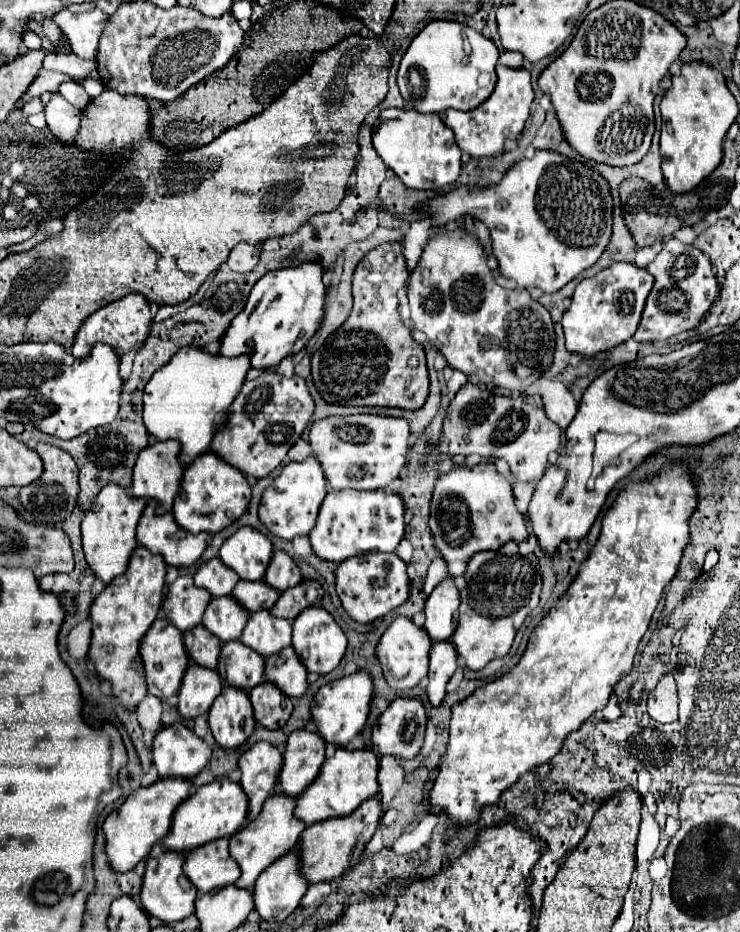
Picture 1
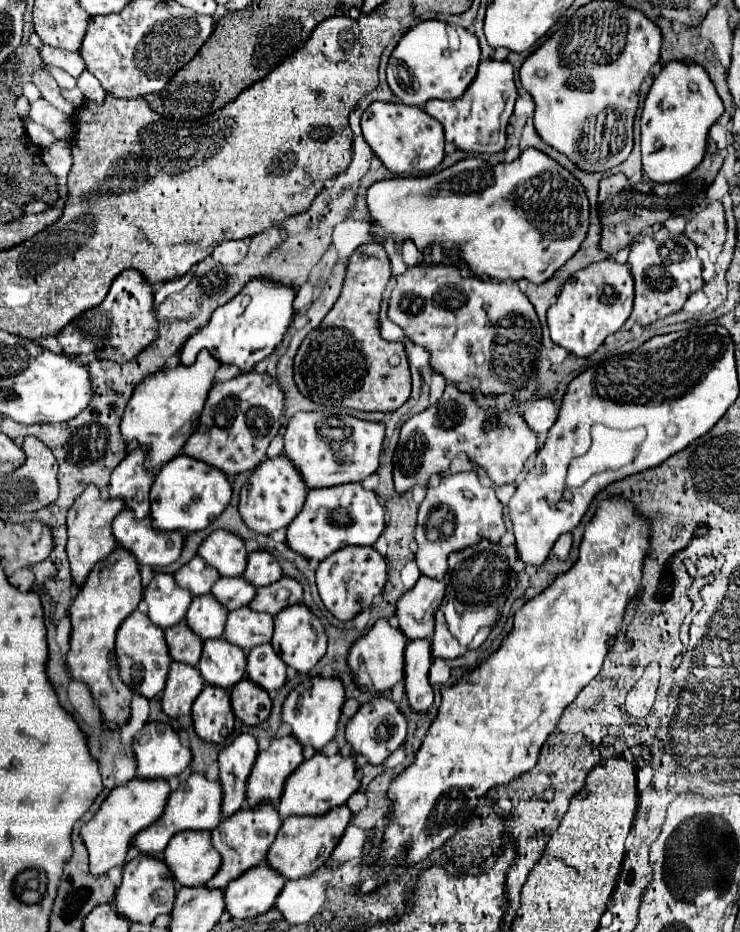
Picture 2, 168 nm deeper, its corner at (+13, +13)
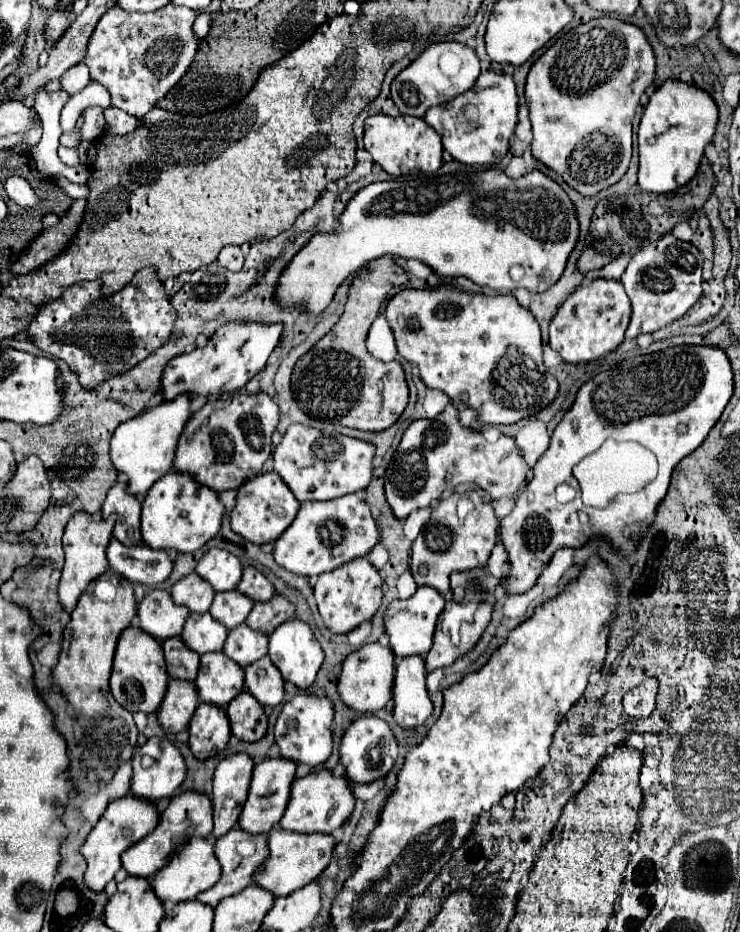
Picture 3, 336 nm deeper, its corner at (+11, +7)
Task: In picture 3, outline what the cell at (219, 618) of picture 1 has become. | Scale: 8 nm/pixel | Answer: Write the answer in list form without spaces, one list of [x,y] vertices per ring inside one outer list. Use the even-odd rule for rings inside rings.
[[[210,612],[190,614],[182,630],[184,644],[198,654],[220,652],[226,642],[226,636],[228,628],[220,626],[220,622],[216,622]]]

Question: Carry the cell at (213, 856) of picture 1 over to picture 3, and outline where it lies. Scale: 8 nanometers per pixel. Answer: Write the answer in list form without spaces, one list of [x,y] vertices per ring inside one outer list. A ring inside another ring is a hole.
[[[192,836],[188,842],[178,846],[178,850],[172,854],[168,866],[164,870],[158,870],[152,878],[154,892],[160,900],[164,902],[184,902],[184,900],[194,900],[200,892],[212,888],[220,880],[220,864],[214,856],[214,844],[208,838]]]

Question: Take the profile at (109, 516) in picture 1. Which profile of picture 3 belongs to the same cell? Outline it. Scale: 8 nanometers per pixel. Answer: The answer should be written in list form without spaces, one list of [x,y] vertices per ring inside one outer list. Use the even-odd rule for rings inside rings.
[[[84,510],[76,512],[70,518],[70,522],[64,530],[66,564],[62,570],[62,580],[60,580],[60,590],[58,590],[58,598],[68,612],[74,610],[74,606],[76,606],[80,594],[86,590],[86,586],[108,570],[108,558],[104,558],[104,550],[108,548],[108,542],[112,538],[114,522],[116,522],[116,514],[112,514],[108,518],[96,518],[96,516],[84,514]]]

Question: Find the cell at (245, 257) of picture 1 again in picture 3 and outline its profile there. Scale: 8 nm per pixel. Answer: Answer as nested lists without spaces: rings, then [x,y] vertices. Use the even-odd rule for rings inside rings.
[[[224,246],[220,250],[220,256],[218,256],[218,264],[226,270],[232,270],[232,272],[240,272],[242,266],[244,266],[244,254],[240,250],[240,246]]]

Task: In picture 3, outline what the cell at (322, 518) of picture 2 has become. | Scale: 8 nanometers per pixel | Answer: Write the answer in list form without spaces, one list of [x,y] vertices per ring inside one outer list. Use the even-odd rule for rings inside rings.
[[[356,494],[334,498],[332,502],[304,502],[296,520],[276,540],[274,560],[294,574],[312,578],[330,572],[344,562],[366,556],[378,540],[380,532],[370,514],[370,508]]]

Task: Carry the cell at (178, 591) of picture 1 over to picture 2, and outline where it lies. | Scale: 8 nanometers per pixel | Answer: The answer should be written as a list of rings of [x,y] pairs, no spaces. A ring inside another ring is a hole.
[[[160,572],[146,586],[144,600],[148,604],[148,618],[166,630],[184,620],[192,596],[186,592],[186,588],[178,588],[172,574]]]

